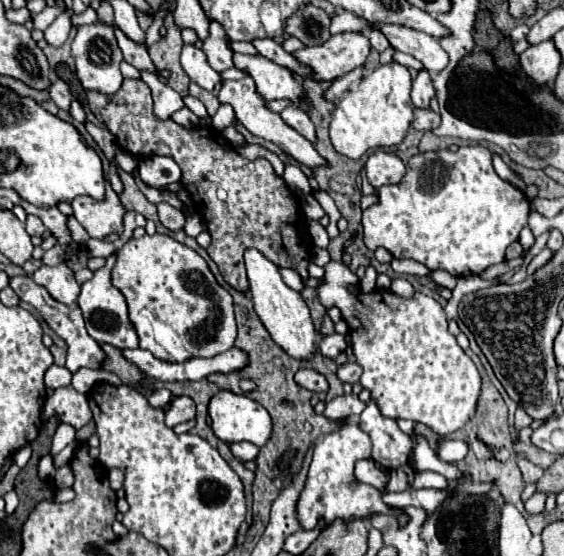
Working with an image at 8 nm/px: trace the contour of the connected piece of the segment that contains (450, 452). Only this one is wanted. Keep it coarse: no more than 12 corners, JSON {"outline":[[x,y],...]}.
{"outline":[[462,440],[440,442],[438,458],[462,460],[468,446]]}

